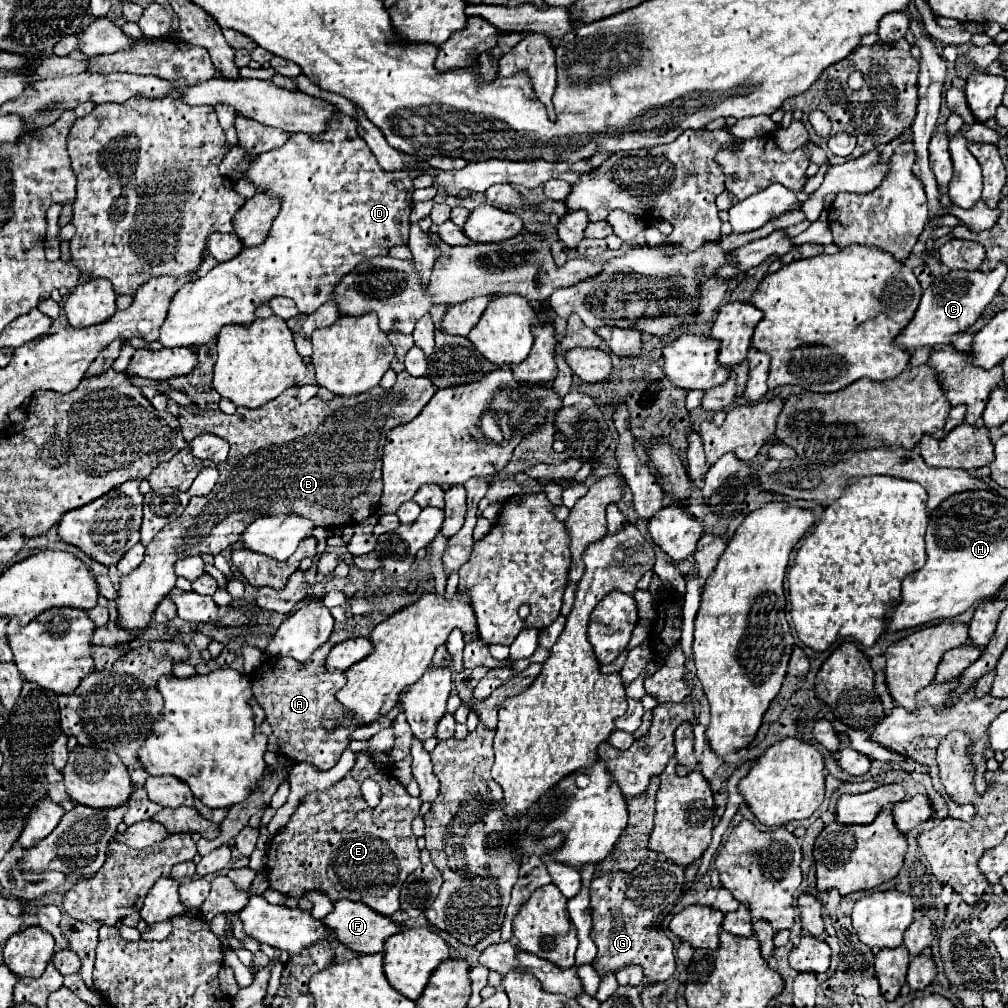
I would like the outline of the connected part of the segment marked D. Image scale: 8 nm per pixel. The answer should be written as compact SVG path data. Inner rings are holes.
M340 111L332 115L326 123L326 131L318 135L292 133L290 139L272 151L264 151L252 159L246 171L246 179L260 193L280 195L280 211L272 223L266 241L260 247L242 249L234 259L218 263L206 277L188 281L174 297L164 323L160 325L158 341L164 347L182 345L204 345L216 339L218 331L228 323L248 325L256 319L254 309L268 299L282 295L296 301L298 311L308 315L328 301L332 287L342 275L352 271L356 263L370 259L374 255L386 255L390 247L408 241L408 215L412 207L412 179L420 173L386 173L380 169L374 153L366 141L358 135L358 123ZM344 151L342 163L336 161Z

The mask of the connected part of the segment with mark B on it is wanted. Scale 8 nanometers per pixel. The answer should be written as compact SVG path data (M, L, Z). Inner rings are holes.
M406 371L398 373L398 379L392 389L374 387L372 391L366 391L356 397L334 397L330 401L320 401L312 397L306 403L298 403L294 397L294 389L286 389L276 399L268 401L264 407L248 409L238 407L234 415L226 415L220 409L202 409L198 405L192 405L192 409L180 407L178 423L184 439L190 443L196 435L202 431L210 431L230 443L230 457L226 461L226 467L220 463L216 465L220 477L214 485L214 489L204 497L192 497L184 513L166 525L146 547L144 561L136 571L130 575L124 575L120 579L118 589L118 615L120 615L120 627L130 631L134 637L138 637L150 623L150 615L154 613L156 605L176 583L174 563L188 555L204 555L212 553L218 555L232 543L236 543L236 537L244 527L248 527L254 519L262 515L276 515L276 513L294 513L300 517L310 519L314 525L324 527L342 527L342 525L356 525L364 519L368 519L374 509L378 507L380 495L382 495L382 447L386 441L386 433L402 425L410 419L414 419L422 407L432 399L436 393L436 387L428 377L412 377Z

